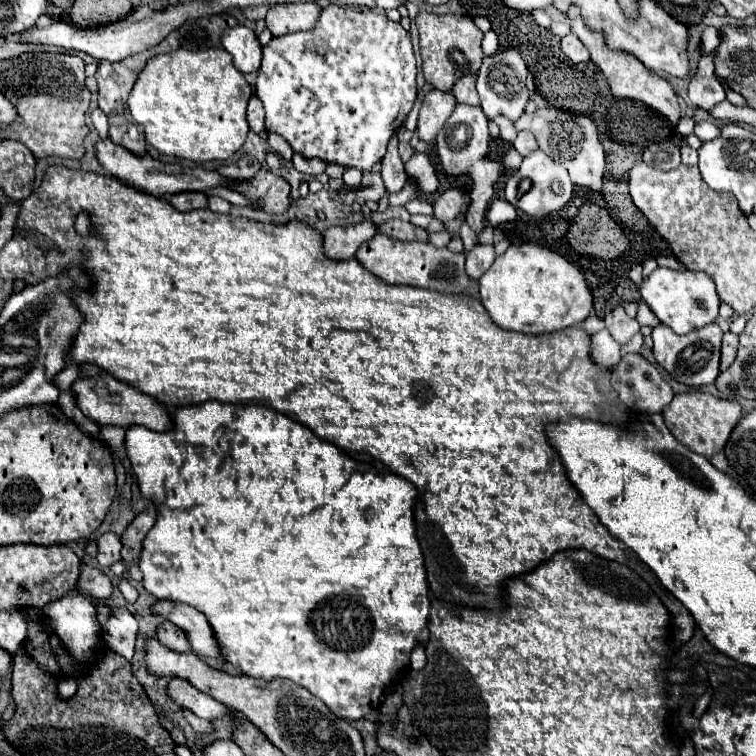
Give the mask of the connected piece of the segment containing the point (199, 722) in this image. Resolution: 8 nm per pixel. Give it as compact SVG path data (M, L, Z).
M184 711L184 717L192 723L192 727L194 727L198 733L208 735L208 733L212 733L212 731L214 731L214 725L212 725L210 721L200 719L200 717L194 717L194 713L190 713L190 711Z

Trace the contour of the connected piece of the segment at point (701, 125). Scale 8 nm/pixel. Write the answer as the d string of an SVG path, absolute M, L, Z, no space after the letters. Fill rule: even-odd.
M709 121L696 123L694 134L702 141L713 140L720 135L720 128Z

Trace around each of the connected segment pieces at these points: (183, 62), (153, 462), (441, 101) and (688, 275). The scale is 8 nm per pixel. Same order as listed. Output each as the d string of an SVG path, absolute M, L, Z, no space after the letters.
M176 49L146 61L130 97L130 115L144 127L146 141L164 155L184 157L194 163L228 159L246 141L246 105L252 89L234 67L226 49L188 51Z
M206 401L202 405L178 409L174 421L176 427L164 433L154 433L138 425L126 431L126 451L138 477L140 491L144 497L158 503L158 519L144 539L140 557L146 591L160 601L180 601L202 611L216 633L222 655L244 675L264 681L278 677L290 679L306 687L312 695L322 699L334 715L344 719L356 721L376 711L384 689L408 669L412 649L418 643L426 645L430 637L426 625L430 611L426 569L414 527L414 509L418 501L418 491L414 491L414 485L400 475L384 473L370 463L358 461L354 455L324 439L318 439L308 427L294 423L270 407Z
M438 89L426 93L422 107L420 107L420 117L418 117L418 137L420 141L434 141L438 131L444 127L446 119L456 107L456 99L450 93L442 93Z
M656 267L648 277L642 279L642 285L638 291L640 291L642 301L654 311L654 315L664 325L674 329L678 335L686 335L694 329L700 329L718 317L720 299L716 295L714 281L706 273Z

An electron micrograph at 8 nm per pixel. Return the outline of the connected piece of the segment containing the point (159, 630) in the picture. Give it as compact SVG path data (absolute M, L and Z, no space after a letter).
M162 621L156 625L156 637L164 647L170 647L172 651L178 651L178 653L190 651L190 643L188 643L186 633L170 621Z

